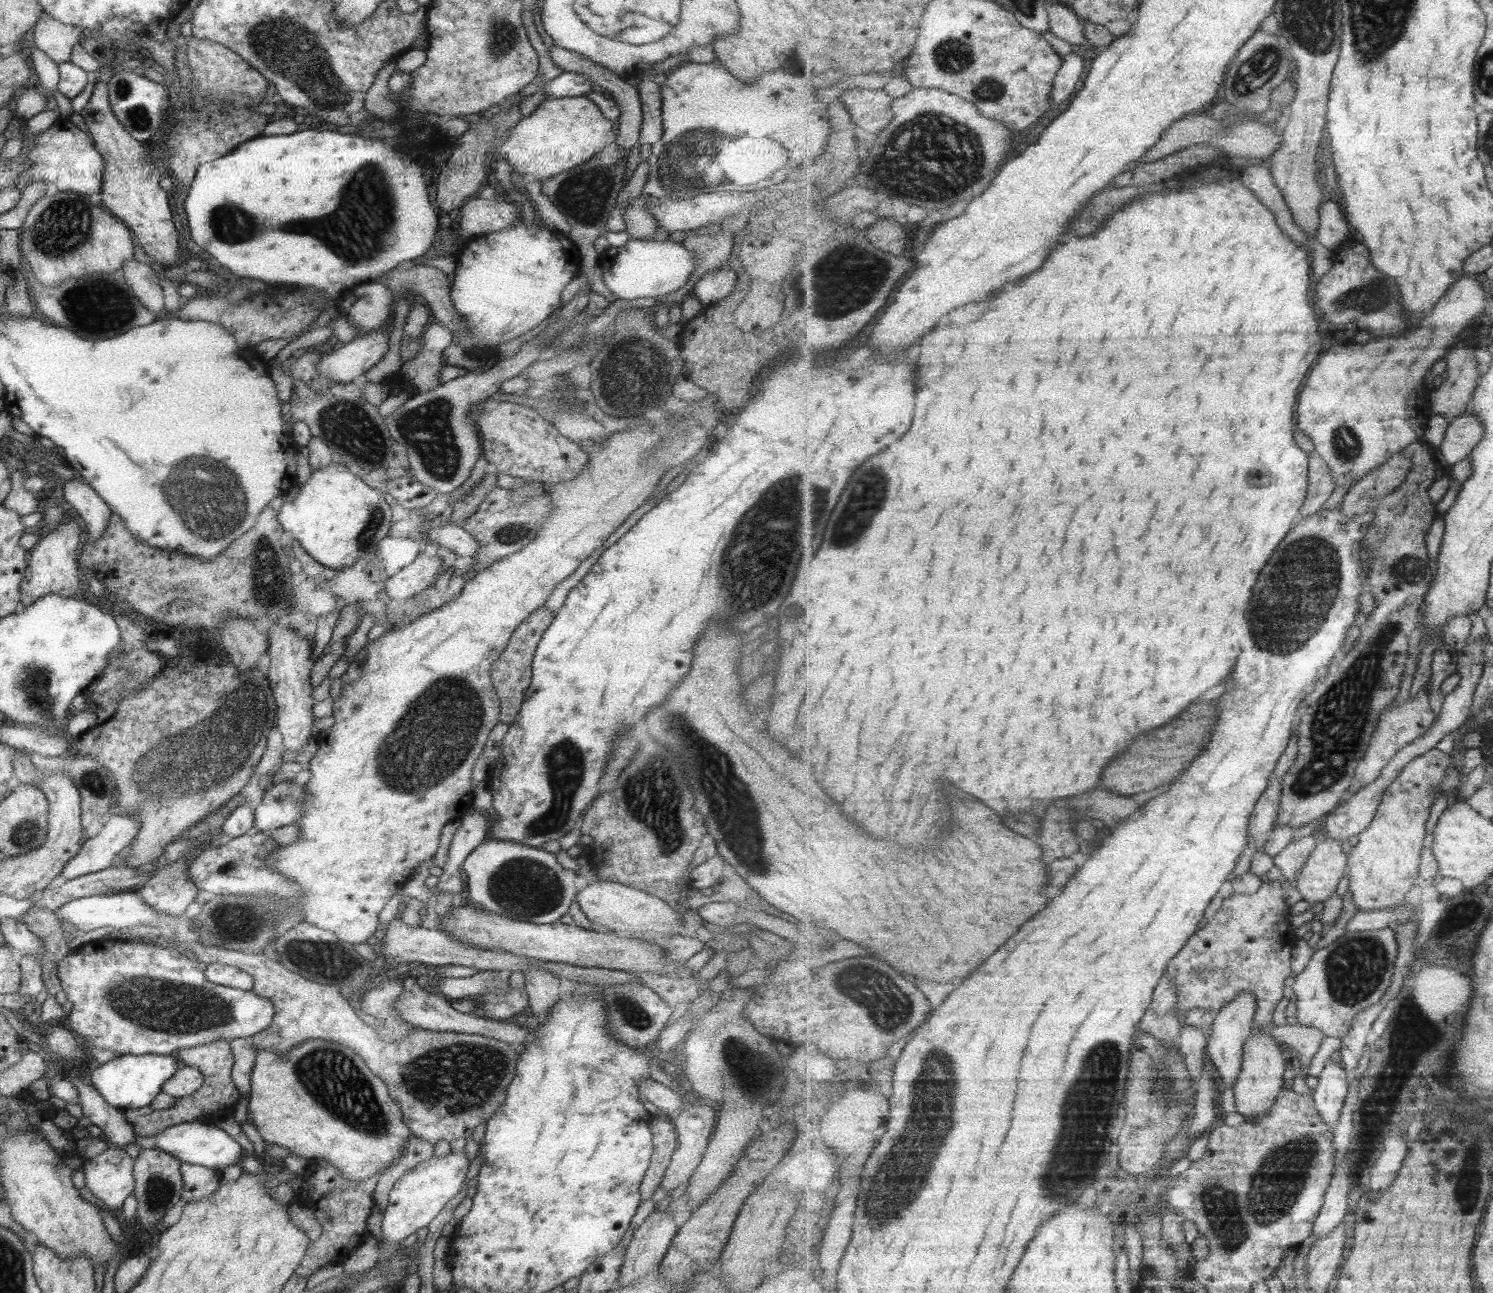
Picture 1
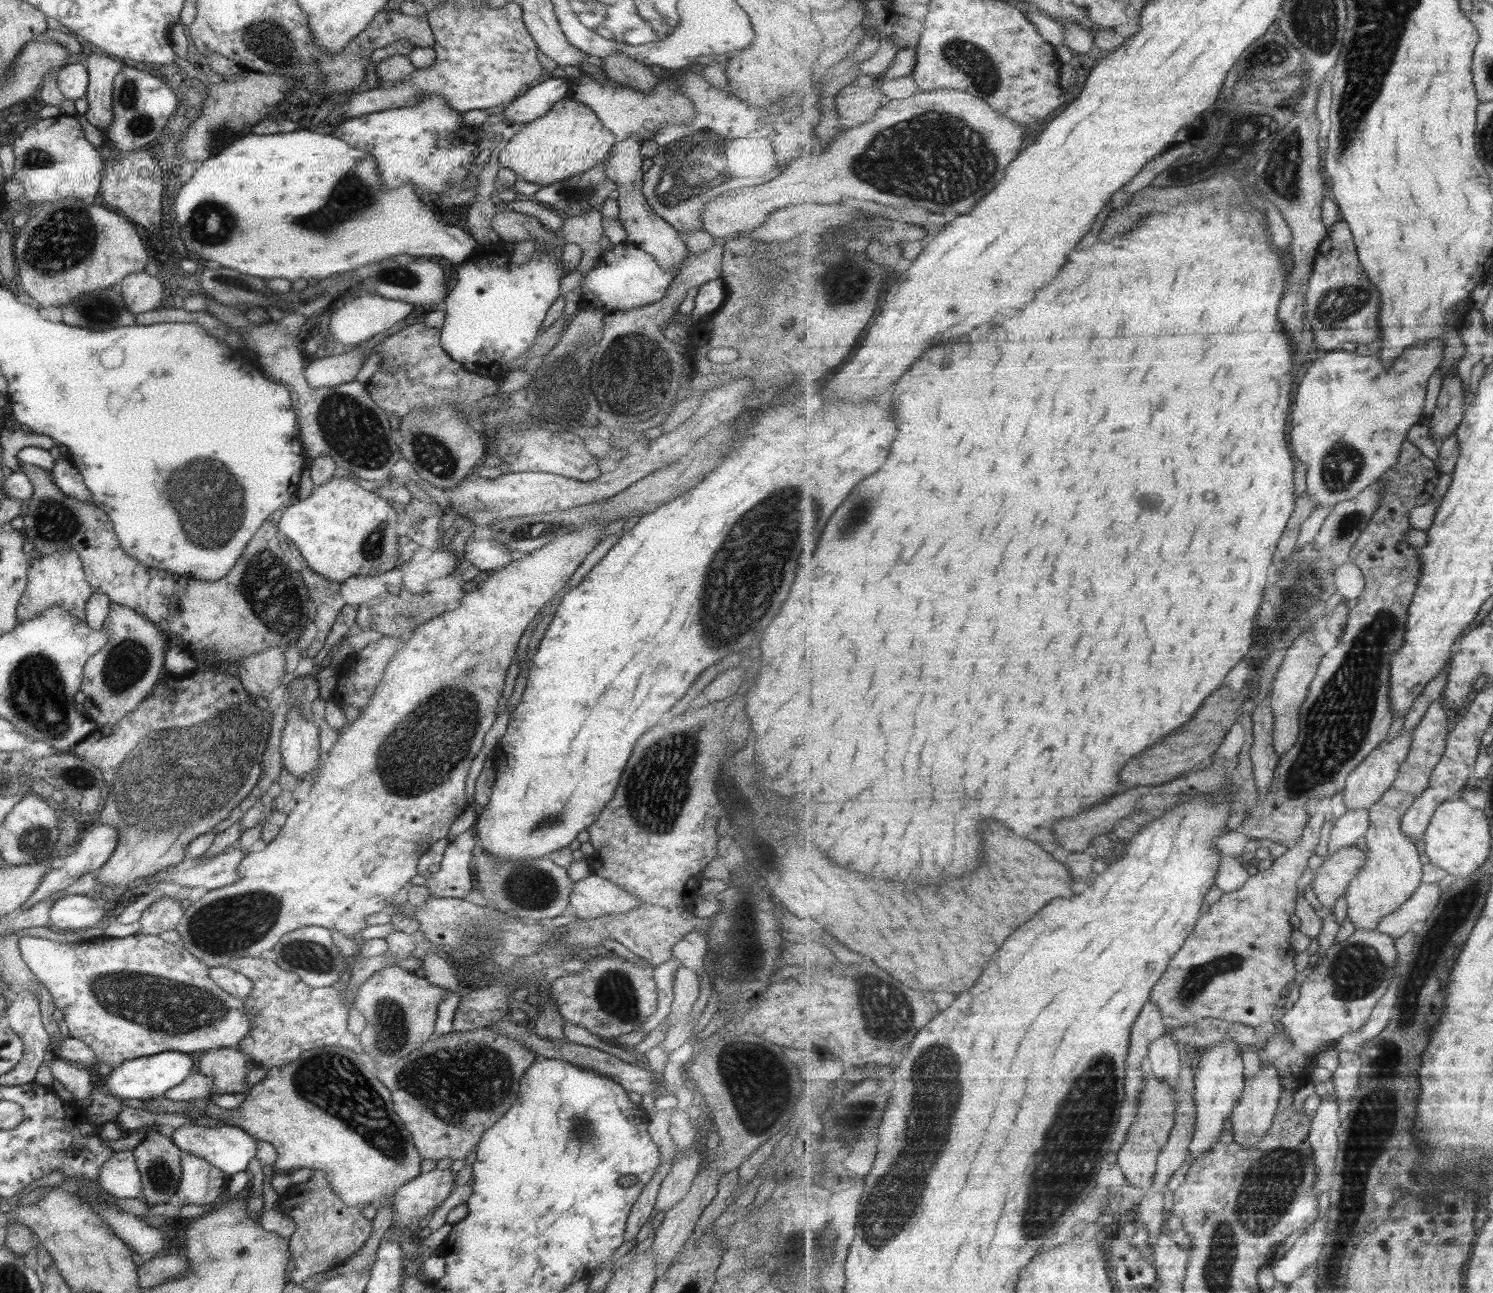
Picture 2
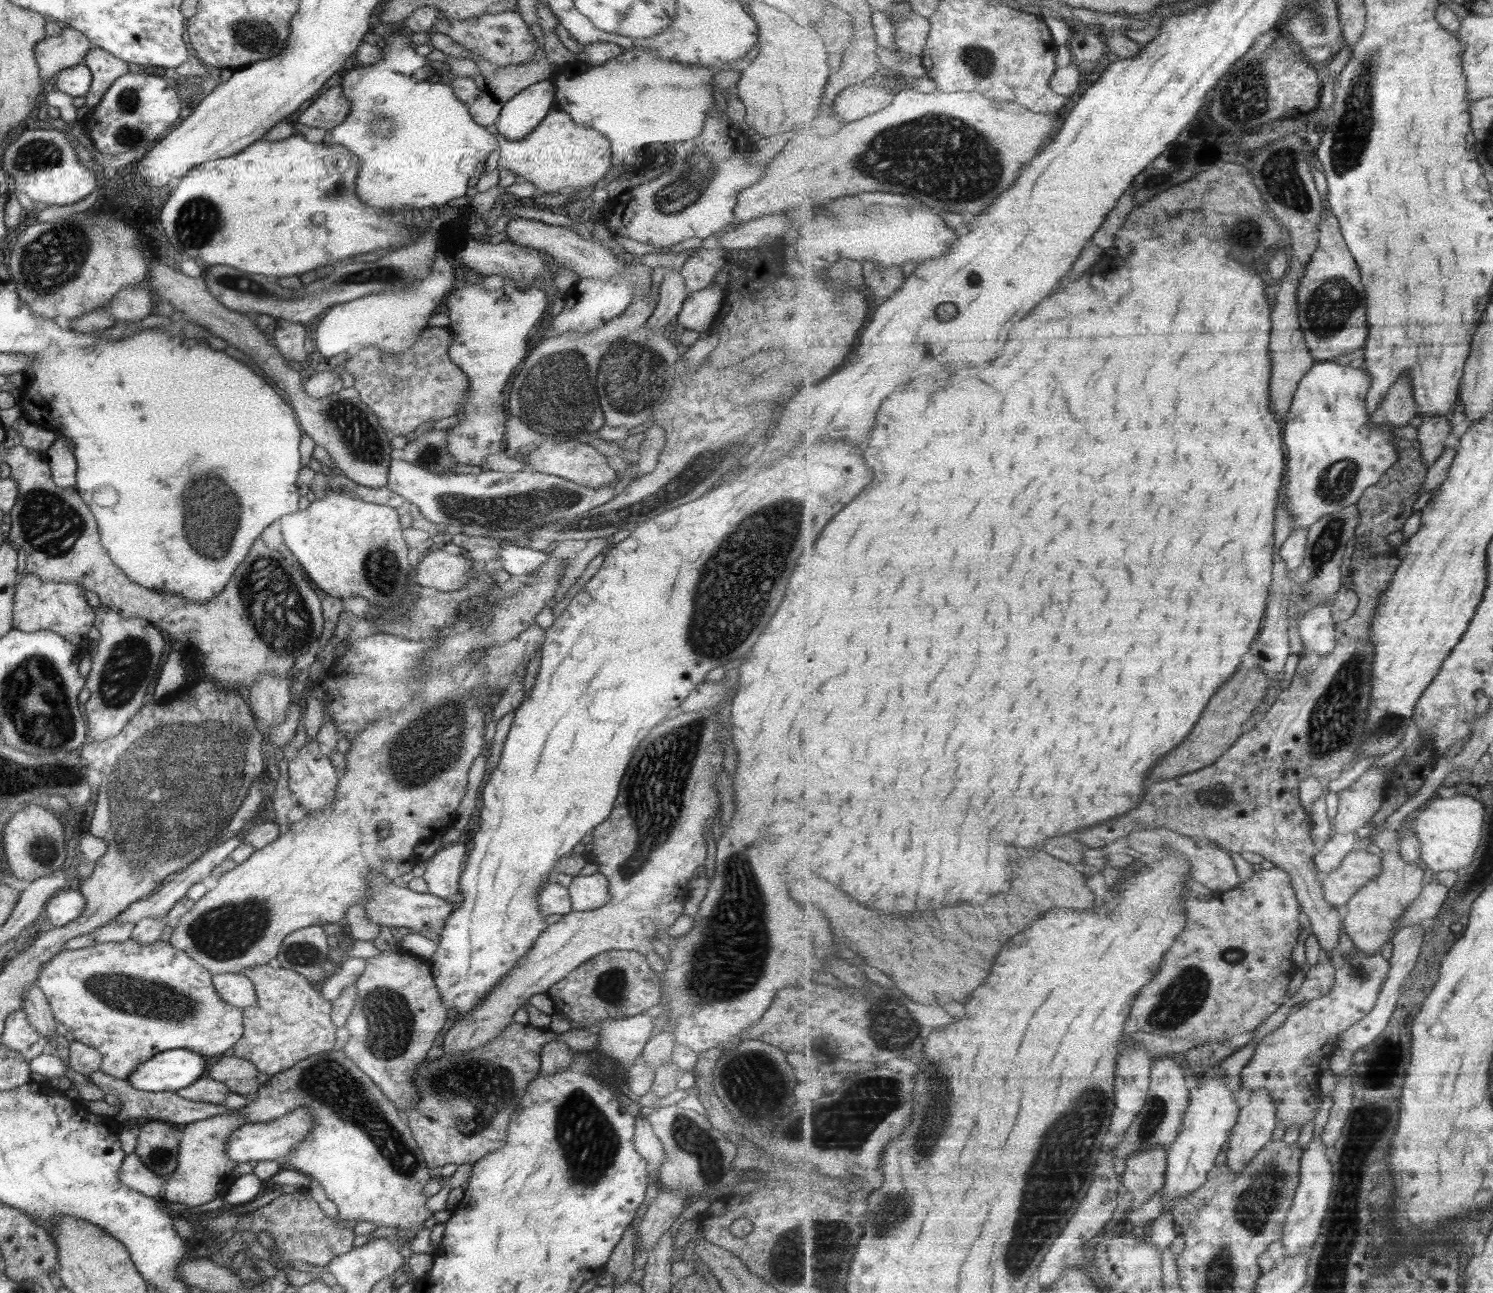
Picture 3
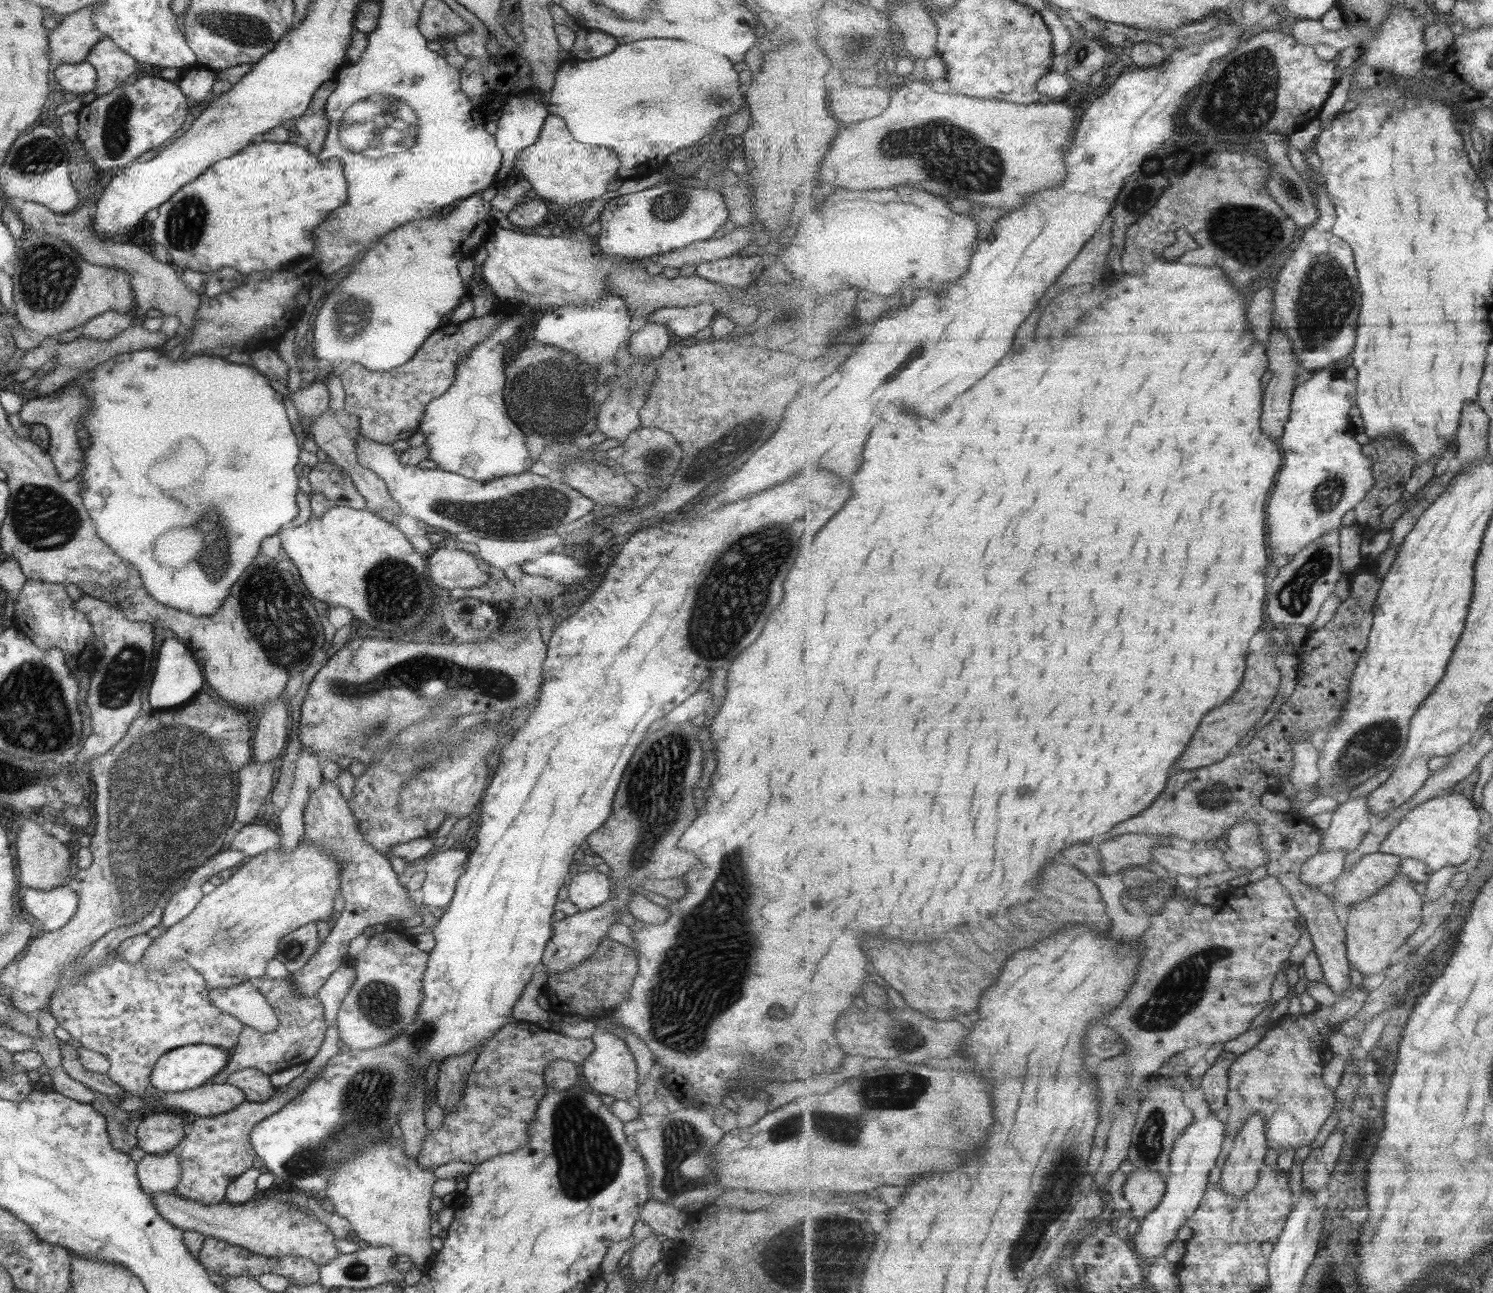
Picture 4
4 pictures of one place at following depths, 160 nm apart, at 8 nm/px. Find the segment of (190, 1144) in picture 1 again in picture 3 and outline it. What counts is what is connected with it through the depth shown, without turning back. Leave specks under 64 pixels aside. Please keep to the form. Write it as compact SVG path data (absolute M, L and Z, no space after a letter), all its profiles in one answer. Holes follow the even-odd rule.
M304 1106L294 1108L272 1121L243 1123L226 1140L226 1153L237 1164L239 1162L255 1164L261 1160L271 1160L271 1162L277 1162L279 1170L287 1169L289 1168L286 1161L288 1152L294 1148L294 1144L304 1140L312 1132L313 1127L314 1122L310 1110Z

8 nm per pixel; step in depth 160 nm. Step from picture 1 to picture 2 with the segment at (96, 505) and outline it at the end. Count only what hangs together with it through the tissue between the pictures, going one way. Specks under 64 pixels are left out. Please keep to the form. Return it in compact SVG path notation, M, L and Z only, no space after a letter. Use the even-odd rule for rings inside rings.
M67 455L60 457L50 468L54 485L67 496L76 498L81 502L91 502L89 491L84 485L84 479L77 472L77 469L70 463Z

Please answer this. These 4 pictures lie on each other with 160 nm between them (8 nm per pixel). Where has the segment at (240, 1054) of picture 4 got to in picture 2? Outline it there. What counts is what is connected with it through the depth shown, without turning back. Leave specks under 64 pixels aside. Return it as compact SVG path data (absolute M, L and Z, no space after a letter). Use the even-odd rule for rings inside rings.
M261 957L236 958L230 960L227 966L233 972L242 974L252 982L252 989L243 1001L250 1027L247 1034L234 1047L257 1066L266 1069L274 1066L285 1066L299 1058L302 1052L320 1046L337 1046L351 1049L362 1057L362 1048L358 1044L357 1036L349 1033L346 1029L349 1005L341 997L339 986L329 985L321 988L309 988L301 982L301 979L294 972L281 970L273 961Z

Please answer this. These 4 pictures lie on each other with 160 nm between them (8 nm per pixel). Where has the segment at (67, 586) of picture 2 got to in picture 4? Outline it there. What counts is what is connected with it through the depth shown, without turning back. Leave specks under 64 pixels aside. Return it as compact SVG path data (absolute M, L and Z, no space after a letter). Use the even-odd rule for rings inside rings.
M27 578L23 583L22 589L19 591L14 602L14 615L12 616L12 626L19 632L22 632L37 648L47 650L48 648L56 648L61 651L64 656L65 666L73 678L80 679L81 674L90 668L92 670L99 664L102 653L93 647L94 634L92 628L85 615L82 612L77 612L72 607L73 600L64 591L64 585L46 583L40 580Z

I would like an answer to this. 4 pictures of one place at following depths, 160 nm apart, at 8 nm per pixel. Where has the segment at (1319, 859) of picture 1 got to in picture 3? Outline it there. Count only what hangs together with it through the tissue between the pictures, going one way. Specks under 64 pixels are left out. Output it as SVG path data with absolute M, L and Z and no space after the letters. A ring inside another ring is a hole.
M1363 850L1351 852L1341 866L1321 882L1325 898L1334 907L1343 910L1355 893L1380 876L1382 861L1381 855L1371 852Z

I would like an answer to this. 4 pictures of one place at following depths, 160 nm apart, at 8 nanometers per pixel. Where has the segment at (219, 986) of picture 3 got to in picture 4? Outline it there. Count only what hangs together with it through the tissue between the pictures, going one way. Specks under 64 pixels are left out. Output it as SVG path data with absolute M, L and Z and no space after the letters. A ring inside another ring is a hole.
M249 981L213 988L208 994L211 1006L236 1018L243 1027L248 1026L255 1032L273 1032L277 1028L273 1009Z

